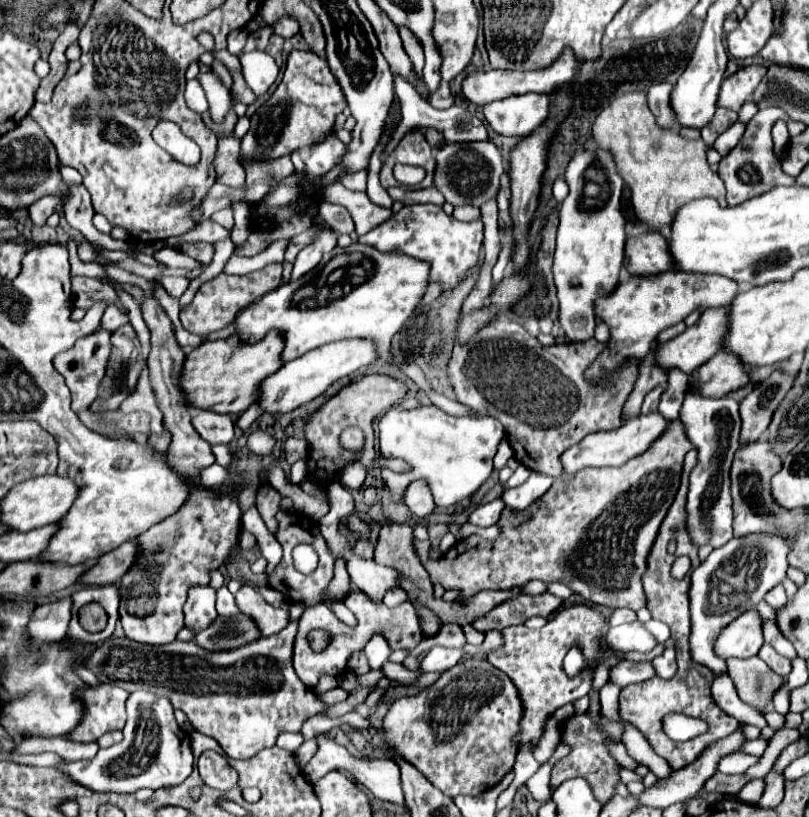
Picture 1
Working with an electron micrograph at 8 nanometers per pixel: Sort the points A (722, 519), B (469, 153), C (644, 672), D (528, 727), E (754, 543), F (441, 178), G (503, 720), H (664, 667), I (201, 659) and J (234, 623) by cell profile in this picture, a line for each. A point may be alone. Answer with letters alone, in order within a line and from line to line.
A
B F
C
D
E
G
H
I
J

